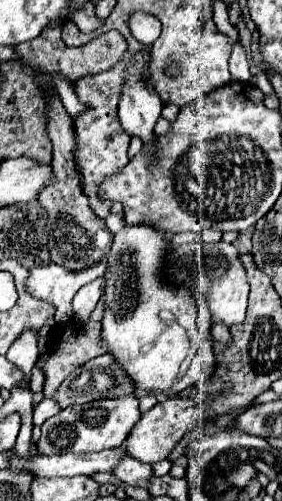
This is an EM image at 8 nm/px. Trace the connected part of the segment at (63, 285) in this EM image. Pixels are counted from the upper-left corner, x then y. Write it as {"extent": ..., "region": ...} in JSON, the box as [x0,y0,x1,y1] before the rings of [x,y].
{"extent":[25,261,105,325],"region":[[[105,261],[93,265],[85,271],[79,271],[79,273],[65,271],[59,265],[35,267],[29,271],[25,287],[33,297],[51,303],[57,309],[55,323],[65,325],[69,319],[73,319],[71,301],[73,301],[75,293],[79,291],[79,287],[83,287],[85,283],[89,283],[97,277],[103,277],[103,273],[105,273]]]}

